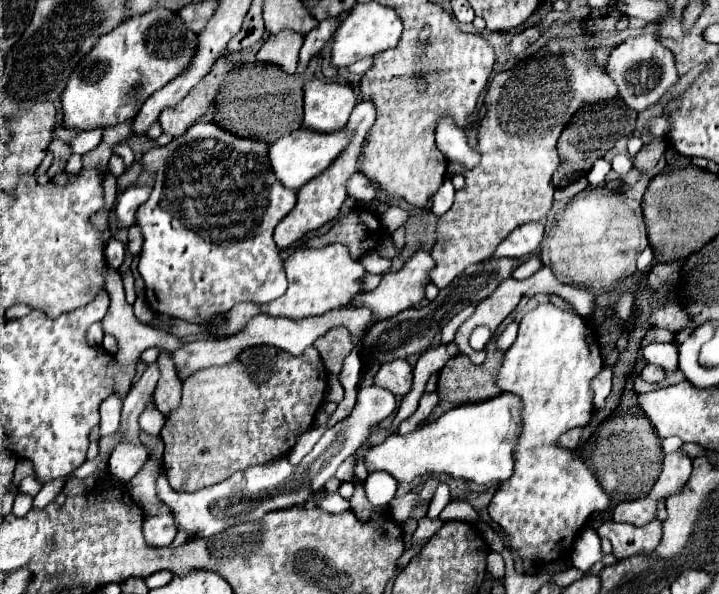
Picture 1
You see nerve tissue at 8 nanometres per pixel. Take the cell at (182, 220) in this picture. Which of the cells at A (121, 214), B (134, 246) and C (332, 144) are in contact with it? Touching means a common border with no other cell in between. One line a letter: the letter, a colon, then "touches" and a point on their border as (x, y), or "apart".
A: touches (142, 203)
B: touches (142, 238)
C: touches (276, 175)

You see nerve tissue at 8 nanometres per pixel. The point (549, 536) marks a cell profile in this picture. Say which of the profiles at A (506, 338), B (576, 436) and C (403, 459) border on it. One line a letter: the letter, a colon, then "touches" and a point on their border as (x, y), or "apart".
A: touches (516, 337)
B: touches (565, 433)
C: touches (518, 436)

